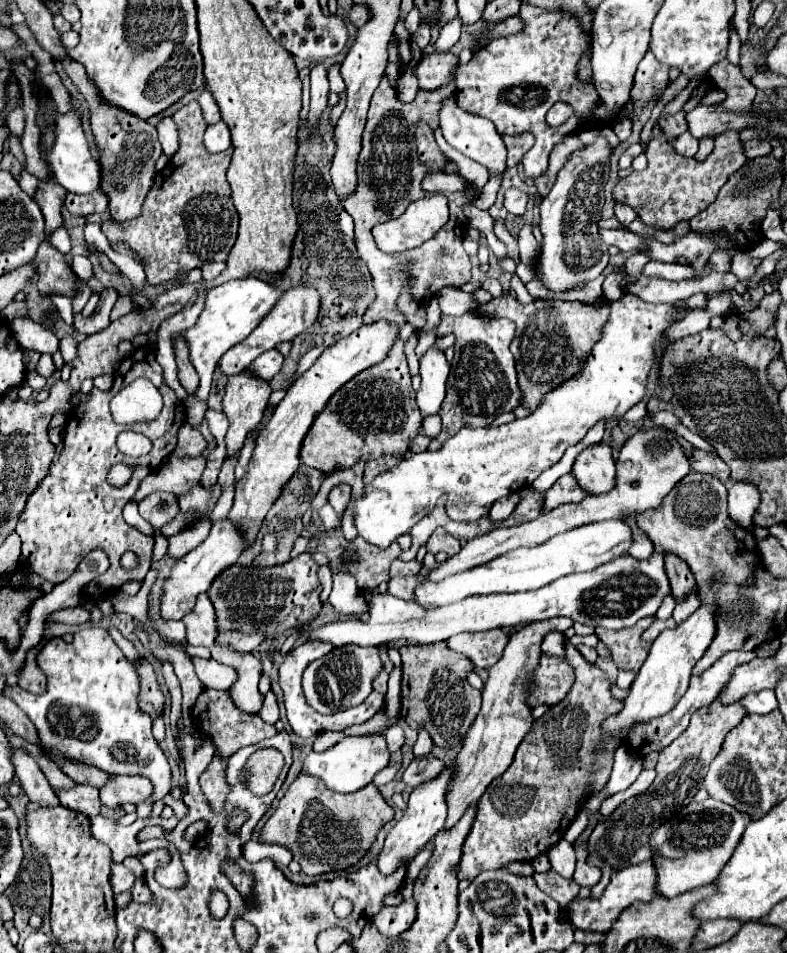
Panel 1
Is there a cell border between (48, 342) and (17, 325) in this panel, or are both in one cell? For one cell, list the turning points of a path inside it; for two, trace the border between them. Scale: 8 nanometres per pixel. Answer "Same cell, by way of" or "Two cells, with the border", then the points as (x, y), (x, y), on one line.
Same cell, by way of (33, 335)

